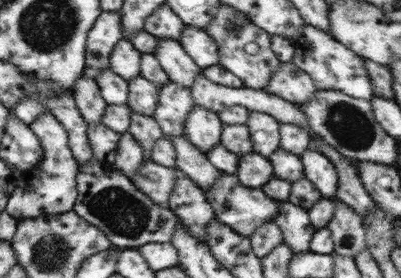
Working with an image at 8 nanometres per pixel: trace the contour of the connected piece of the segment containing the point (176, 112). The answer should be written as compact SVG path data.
M169 81L160 89L157 107L152 116L159 123L165 139L172 142L173 137L185 137L184 121L194 105L188 87Z

